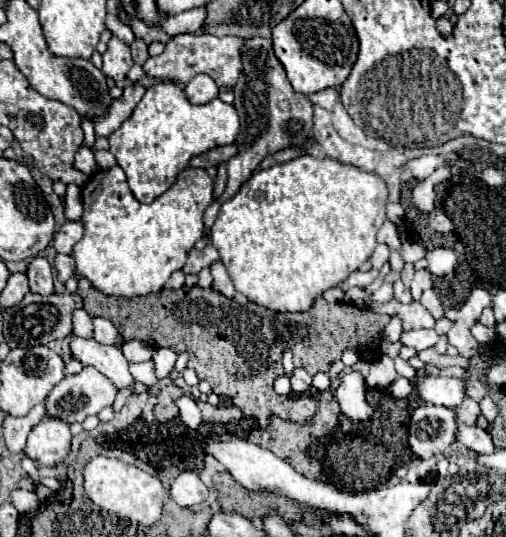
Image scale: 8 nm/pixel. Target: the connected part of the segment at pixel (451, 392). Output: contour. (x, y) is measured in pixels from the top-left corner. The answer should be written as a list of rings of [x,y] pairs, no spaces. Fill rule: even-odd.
[[[423,376],[417,382],[417,390],[419,396],[427,402],[427,404],[435,404],[435,406],[447,406],[447,408],[455,408],[463,402],[467,386],[461,378],[453,378],[453,376]]]

